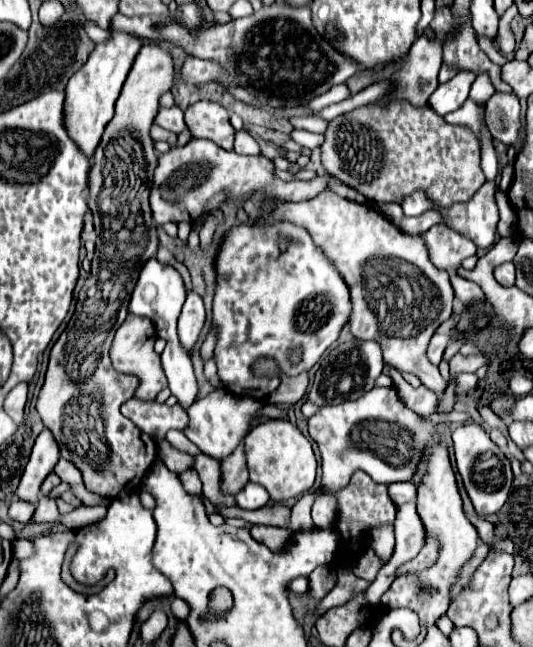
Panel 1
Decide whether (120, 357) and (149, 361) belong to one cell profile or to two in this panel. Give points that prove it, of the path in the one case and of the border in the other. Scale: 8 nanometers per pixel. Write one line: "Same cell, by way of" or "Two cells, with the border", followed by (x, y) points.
Same cell, by way of (135, 356)

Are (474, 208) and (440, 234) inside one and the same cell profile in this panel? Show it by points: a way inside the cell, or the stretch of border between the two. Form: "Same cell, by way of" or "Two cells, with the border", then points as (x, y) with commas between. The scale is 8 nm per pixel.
Two cells, with the border (442, 224), (448, 225), (449, 227), (455, 229), (455, 231), (460, 231), (469, 239), (474, 240), (475, 245), (477, 245), (478, 248)

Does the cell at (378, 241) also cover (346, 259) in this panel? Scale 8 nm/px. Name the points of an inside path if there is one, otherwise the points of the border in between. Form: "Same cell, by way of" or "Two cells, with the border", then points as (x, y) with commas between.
Same cell, by way of (361, 248)

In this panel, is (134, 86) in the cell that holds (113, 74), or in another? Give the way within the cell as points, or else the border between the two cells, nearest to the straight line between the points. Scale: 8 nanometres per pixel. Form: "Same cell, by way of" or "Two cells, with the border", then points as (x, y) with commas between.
Two cells, with the border (111, 119), (114, 117), (116, 100), (119, 98), (123, 85), (129, 76), (129, 71), (131, 71), (132, 64), (135, 62), (135, 57), (143, 46)

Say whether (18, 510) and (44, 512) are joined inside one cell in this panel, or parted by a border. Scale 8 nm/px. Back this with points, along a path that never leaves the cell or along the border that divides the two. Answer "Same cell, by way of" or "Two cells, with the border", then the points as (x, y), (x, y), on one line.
Two cells, with the border (27, 526), (28, 522), (32, 519), (32, 516), (34, 515), (36, 504)

